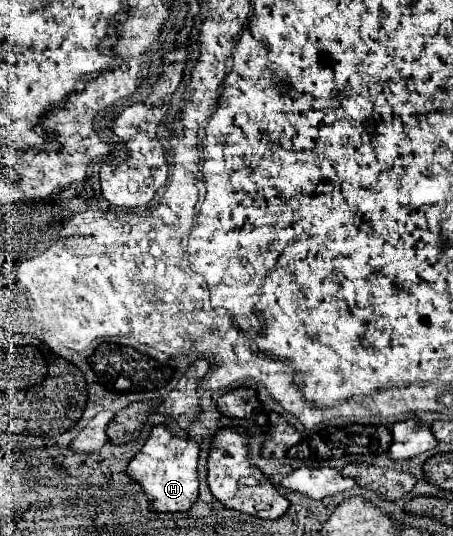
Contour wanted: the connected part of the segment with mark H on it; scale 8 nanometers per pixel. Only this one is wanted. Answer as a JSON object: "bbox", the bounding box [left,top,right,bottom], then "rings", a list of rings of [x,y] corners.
{"bbox":[127,426,199,512],"rings":[[[155,426],[137,452],[137,456],[129,462],[127,474],[139,482],[149,498],[149,508],[155,512],[185,512],[197,500],[197,458],[199,446],[191,440],[181,440],[169,432],[167,426]]]}

